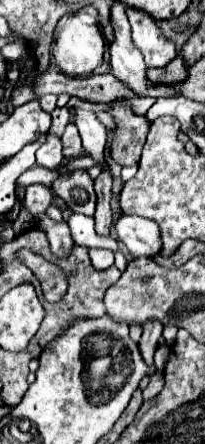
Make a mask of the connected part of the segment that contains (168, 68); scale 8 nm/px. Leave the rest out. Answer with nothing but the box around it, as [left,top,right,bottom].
[147,57,187,85]

